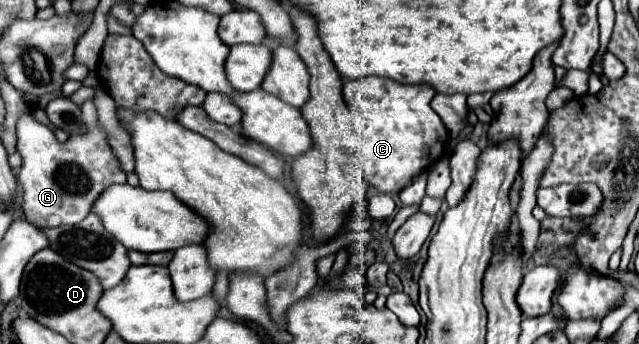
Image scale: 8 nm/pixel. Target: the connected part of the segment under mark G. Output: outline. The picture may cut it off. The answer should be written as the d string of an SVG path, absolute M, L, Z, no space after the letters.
M85 100L91 108L91 130L85 136L71 136L67 142L59 142L53 130L35 120L33 108L27 106L17 118L17 152L23 158L19 170L19 182L23 186L23 212L33 226L65 226L79 224L93 208L95 200L113 184L125 184L127 176L107 144L107 134L97 126L97 108L93 100Z

